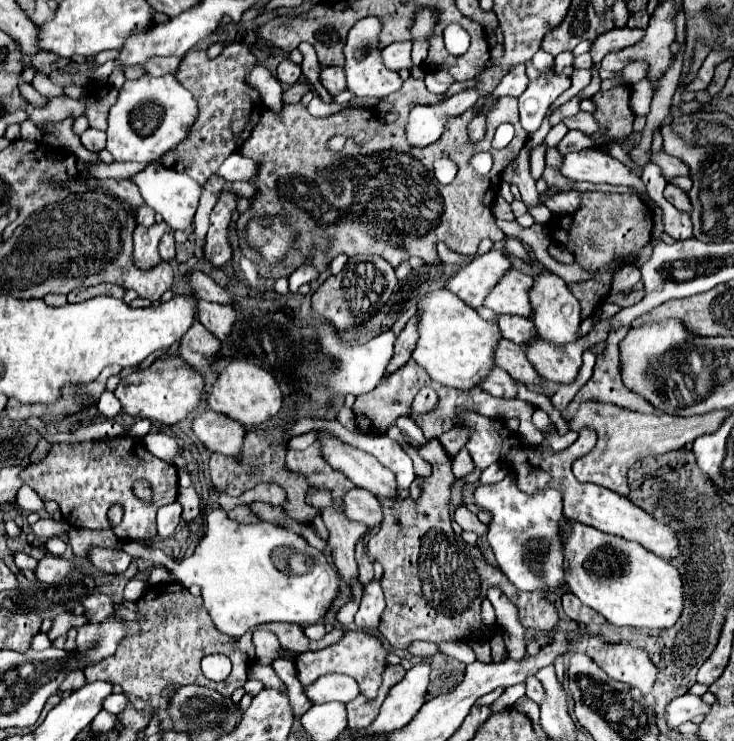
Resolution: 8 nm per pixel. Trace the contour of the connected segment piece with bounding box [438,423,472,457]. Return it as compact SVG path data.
M460 423L460 425L454 425L450 431L442 433L438 439L444 445L444 449L448 451L448 455L452 457L466 445L468 437L472 437L472 429L468 425L464 425L464 423Z

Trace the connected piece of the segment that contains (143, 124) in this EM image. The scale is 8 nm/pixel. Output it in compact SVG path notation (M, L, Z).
M142 75L134 81L126 81L108 113L106 151L112 153L114 161L154 163L186 139L188 129L194 125L196 117L198 101L194 101L192 93L186 91L174 79L174 75Z

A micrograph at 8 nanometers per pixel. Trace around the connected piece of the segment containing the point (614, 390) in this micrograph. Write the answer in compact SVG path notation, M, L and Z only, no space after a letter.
M620 327L608 335L606 339L606 349L604 353L598 355L596 359L596 367L594 367L594 375L592 379L576 393L576 397L572 399L572 403L562 411L562 417L568 421L578 403L582 403L582 399L594 399L594 401L608 401L632 411L642 411L642 413L658 413L658 409L654 409L652 405L648 405L648 401L644 397L634 395L630 389L624 387L620 373L618 373L618 345L620 341L627 335L629 327Z

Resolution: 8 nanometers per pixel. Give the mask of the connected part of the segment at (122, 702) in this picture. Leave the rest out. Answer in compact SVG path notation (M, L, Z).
M112 693L103 702L103 709L108 711L108 713L112 713L112 715L120 715L126 709L126 705L128 705L128 697L124 693Z

